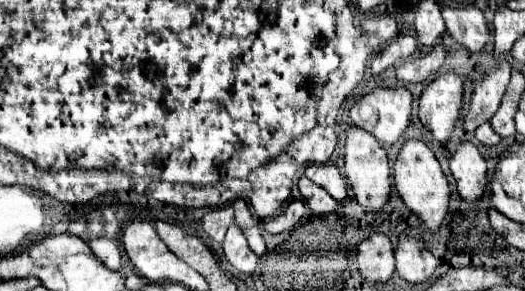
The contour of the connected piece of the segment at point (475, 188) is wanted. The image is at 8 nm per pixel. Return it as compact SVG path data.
M461 141L451 153L449 167L455 177L457 191L465 201L475 201L483 195L487 185L487 165L473 143Z

